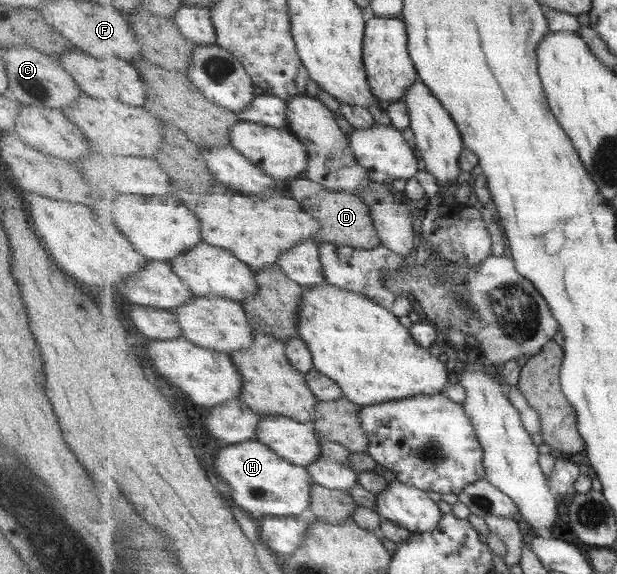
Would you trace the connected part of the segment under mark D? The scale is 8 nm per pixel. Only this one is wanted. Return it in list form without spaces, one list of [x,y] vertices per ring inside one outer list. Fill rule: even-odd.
[[[293,179],[290,181],[290,192],[294,200],[301,204],[302,210],[313,215],[322,223],[314,240],[319,244],[332,242],[356,249],[371,250],[382,244],[374,219],[371,218],[371,208],[363,203],[359,194],[353,192],[331,192],[322,184],[309,179]]]

